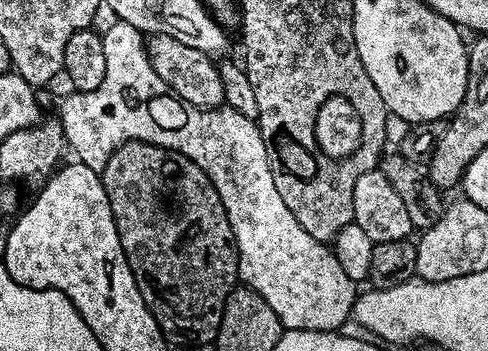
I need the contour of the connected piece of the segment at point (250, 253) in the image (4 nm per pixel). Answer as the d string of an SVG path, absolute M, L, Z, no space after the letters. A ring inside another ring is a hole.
M120 21L101 36L106 64L104 81L95 92L71 90L70 96L59 105L56 112L66 137L66 146L71 152L74 150L73 158L88 165L88 169L100 173L104 165L108 165L108 157L112 157L120 145L132 141L160 145L188 157L200 165L204 173L208 173L216 193L220 193L220 201L234 230L234 244L238 246L241 282L260 293L260 297L272 305L272 313L280 317L285 330L338 331L341 323L351 318L356 285L352 277L340 269L340 261L336 261L333 250L327 244L316 241L316 237L312 237L312 233L308 233L308 229L304 229L304 225L292 217L292 209L284 205L284 197L280 197L280 189L276 189L276 181L272 177L268 149L257 122L225 105L203 109L185 103L167 83L160 81L160 73L152 69L152 61L146 52L147 40L143 32L137 31L132 25Z

